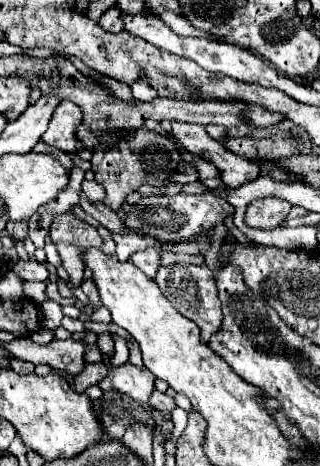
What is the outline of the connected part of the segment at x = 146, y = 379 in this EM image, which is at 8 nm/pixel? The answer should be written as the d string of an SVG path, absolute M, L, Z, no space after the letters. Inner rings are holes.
M132 364L116 366L108 372L108 376L104 380L98 382L98 386L102 388L102 392L116 390L126 396L132 396L148 414L152 414L150 394L154 390L154 376L146 368L140 370Z

